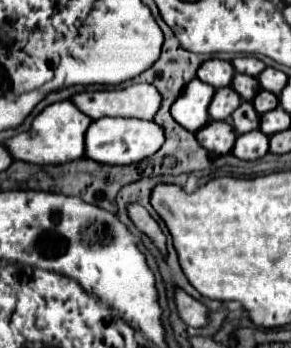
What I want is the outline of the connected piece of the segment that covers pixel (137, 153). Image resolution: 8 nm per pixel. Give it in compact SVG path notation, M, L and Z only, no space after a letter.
M103 117L101 121L93 121L85 133L85 157L109 165L129 165L151 157L153 153L157 153L157 149L161 149L163 143L165 135L161 133L161 125L157 125L155 121Z

